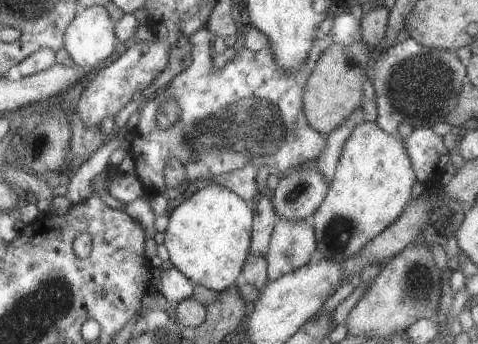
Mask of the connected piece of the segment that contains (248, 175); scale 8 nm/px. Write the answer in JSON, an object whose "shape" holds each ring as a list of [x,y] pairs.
{"shape":[[[245,165],[243,168],[232,170],[228,173],[220,174],[218,177],[211,177],[213,183],[224,186],[237,193],[243,200],[253,204],[255,196],[259,193],[256,185],[255,176],[259,169],[253,165]]]}

